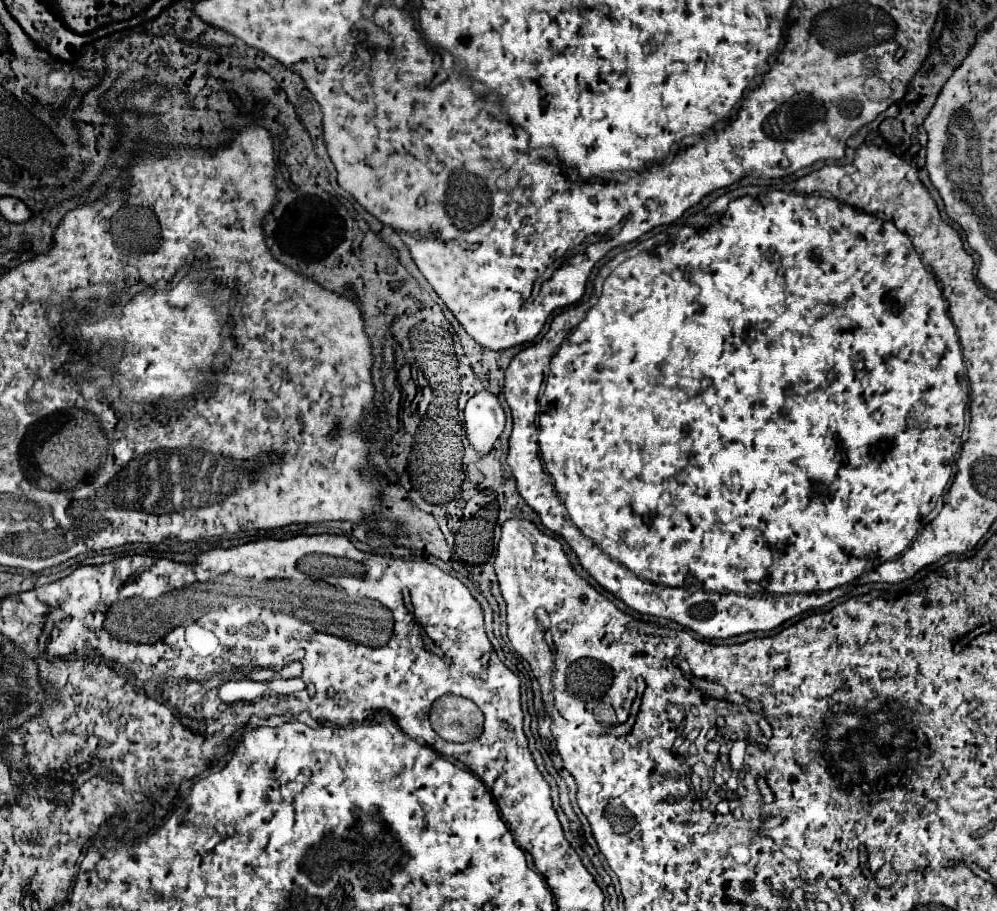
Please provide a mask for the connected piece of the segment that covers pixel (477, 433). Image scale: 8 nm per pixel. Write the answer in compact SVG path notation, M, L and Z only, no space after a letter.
M481 390L465 406L465 432L479 454L487 454L505 428L505 412L495 394Z

